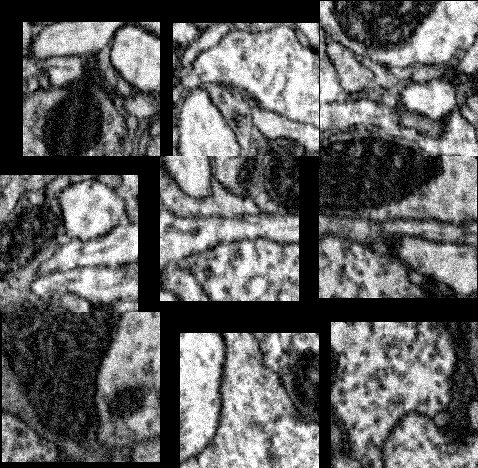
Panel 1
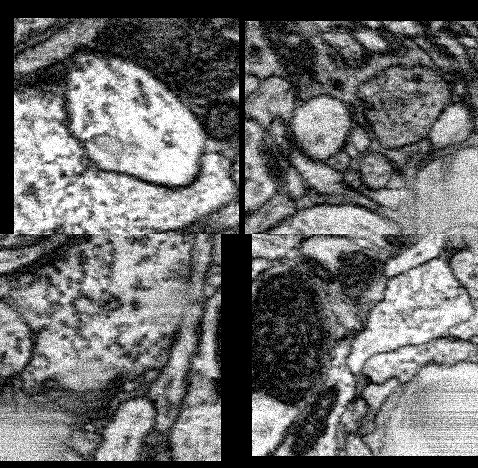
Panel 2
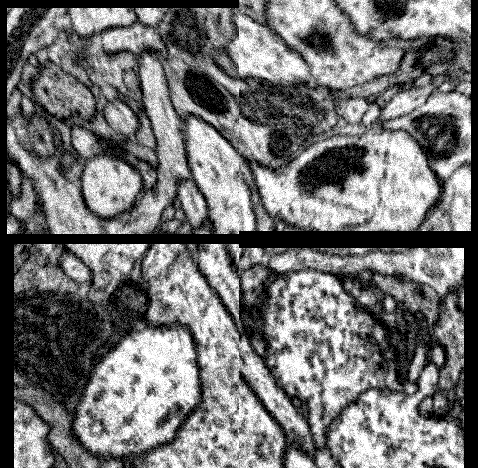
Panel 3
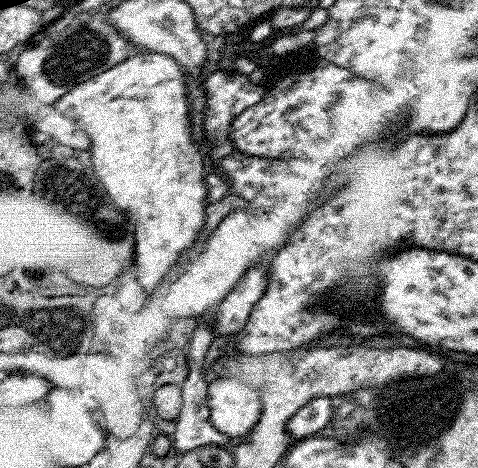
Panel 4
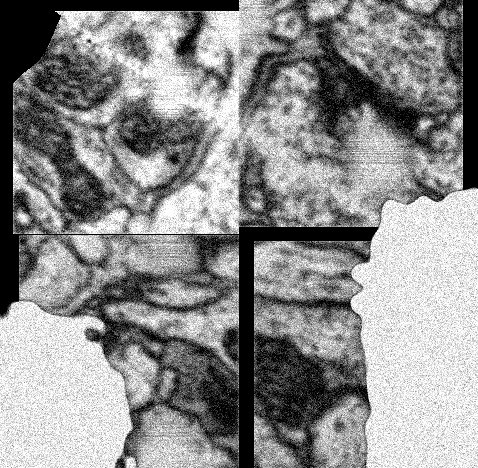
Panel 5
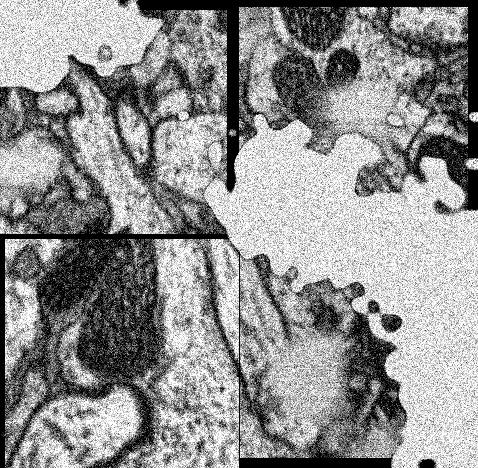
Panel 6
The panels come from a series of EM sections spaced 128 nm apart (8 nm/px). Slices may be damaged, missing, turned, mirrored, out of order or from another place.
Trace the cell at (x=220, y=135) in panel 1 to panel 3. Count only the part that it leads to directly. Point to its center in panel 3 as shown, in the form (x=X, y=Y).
(x=220, y=173)

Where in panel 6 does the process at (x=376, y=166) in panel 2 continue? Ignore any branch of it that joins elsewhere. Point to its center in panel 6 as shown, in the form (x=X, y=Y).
(x=54, y=102)

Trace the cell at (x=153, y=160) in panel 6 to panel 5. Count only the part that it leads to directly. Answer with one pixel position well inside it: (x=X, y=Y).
(x=225, y=197)

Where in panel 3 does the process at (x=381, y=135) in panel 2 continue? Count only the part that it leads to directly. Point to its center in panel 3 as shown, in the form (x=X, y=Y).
(x=59, y=92)

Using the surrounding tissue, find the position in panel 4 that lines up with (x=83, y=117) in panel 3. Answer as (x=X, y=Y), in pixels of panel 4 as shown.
(x=180, y=424)

